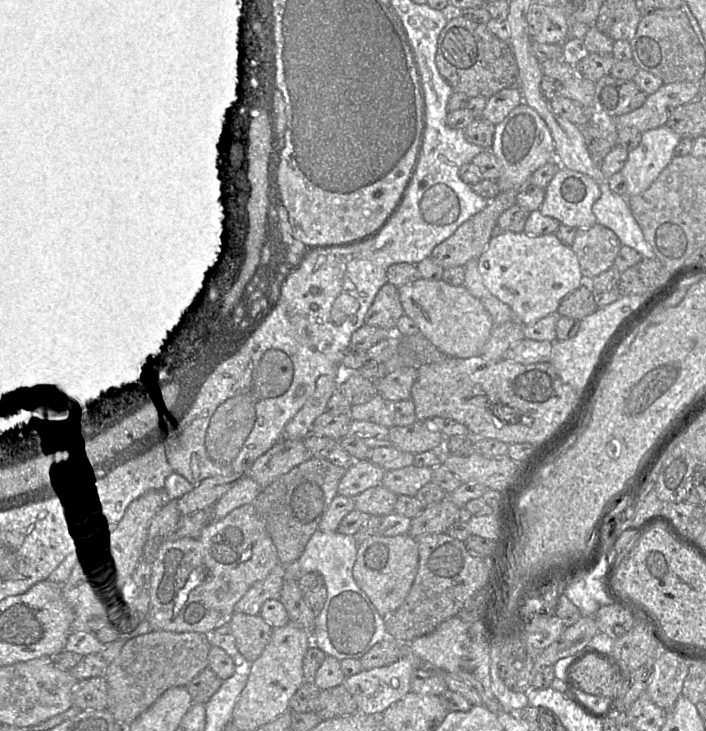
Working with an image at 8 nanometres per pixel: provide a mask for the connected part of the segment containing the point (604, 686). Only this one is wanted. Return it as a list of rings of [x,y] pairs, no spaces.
[[[584,655],[574,661],[567,670],[574,688],[580,688],[593,696],[609,695],[616,678],[610,665],[595,655]]]

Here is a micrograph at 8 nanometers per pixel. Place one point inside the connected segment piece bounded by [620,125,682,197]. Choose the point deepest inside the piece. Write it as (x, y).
(655, 151)

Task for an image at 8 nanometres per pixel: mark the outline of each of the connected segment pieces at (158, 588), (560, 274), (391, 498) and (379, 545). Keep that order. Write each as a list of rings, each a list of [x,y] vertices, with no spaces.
[[[246,504],[234,509],[226,517],[220,520],[210,521],[202,530],[198,538],[181,538],[176,540],[164,541],[157,550],[154,561],[151,563],[151,573],[148,584],[149,603],[146,613],[140,617],[145,619],[151,631],[168,632],[197,632],[206,634],[222,626],[229,625],[236,603],[246,594],[246,592],[256,582],[264,580],[279,564],[276,547],[265,527],[264,522],[259,517],[253,504]]]
[[[496,232],[477,258],[478,271],[486,288],[515,313],[516,320],[530,325],[548,315],[556,315],[560,301],[583,284],[589,284],[581,271],[576,254],[562,244],[555,234],[530,236],[524,232]]]
[[[383,485],[366,489],[353,497],[355,509],[371,516],[385,516],[394,512],[398,495]]]
[[[407,534],[373,535],[358,545],[353,578],[381,616],[390,614],[404,601],[418,569],[418,542]]]

